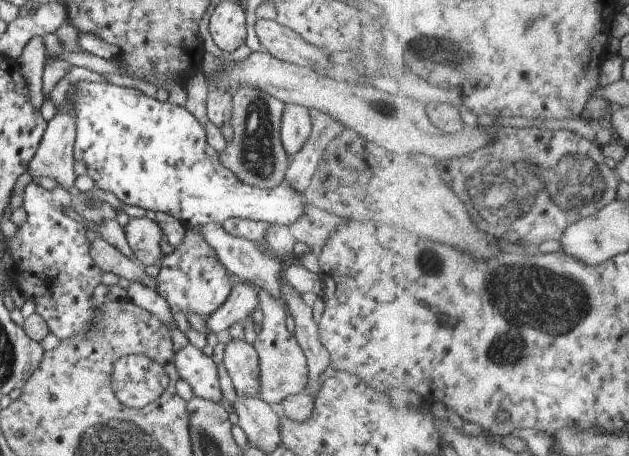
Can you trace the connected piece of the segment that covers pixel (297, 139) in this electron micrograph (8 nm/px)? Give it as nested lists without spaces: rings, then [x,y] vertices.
[[[285,104],[279,123],[279,140],[287,156],[302,148],[310,130],[309,110],[301,105]]]

